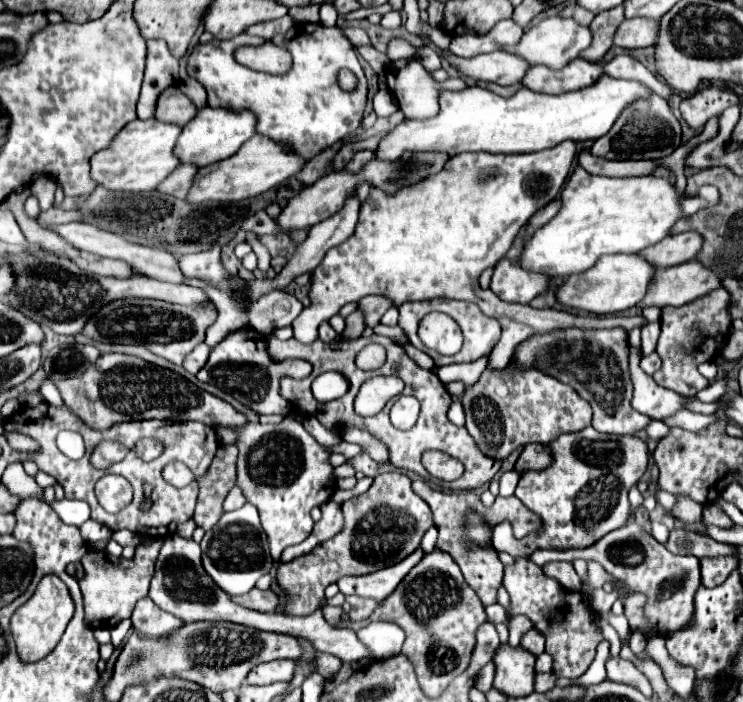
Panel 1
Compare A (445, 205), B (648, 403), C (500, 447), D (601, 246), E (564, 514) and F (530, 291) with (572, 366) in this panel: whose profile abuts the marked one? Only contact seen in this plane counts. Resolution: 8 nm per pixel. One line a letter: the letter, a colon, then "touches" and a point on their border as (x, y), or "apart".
A: touches (563, 328)
B: touches (632, 389)
C: touches (559, 381)
D: apart
E: touches (610, 433)
F: apart

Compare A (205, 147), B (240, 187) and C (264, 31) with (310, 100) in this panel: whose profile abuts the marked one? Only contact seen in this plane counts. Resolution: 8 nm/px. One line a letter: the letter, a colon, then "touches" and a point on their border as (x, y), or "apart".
A: touches (237, 110)
B: touches (283, 143)
C: touches (265, 38)

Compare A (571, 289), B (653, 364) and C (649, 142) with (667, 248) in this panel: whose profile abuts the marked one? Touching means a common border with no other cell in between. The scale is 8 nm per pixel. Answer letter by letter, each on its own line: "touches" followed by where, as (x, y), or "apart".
A: touches (646, 260)
B: apart
C: apart

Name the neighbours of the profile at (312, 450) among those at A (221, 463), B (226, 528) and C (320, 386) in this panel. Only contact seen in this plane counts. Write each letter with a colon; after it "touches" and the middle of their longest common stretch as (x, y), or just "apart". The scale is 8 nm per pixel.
A: touches (236, 462)
B: touches (262, 528)
C: apart

